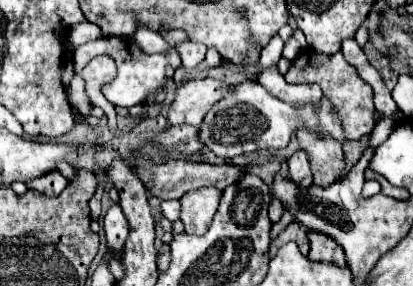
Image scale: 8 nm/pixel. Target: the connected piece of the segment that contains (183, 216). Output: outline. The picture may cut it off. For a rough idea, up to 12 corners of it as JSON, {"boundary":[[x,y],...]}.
{"boundary":[[218,188],[180,198],[186,234],[202,236],[218,206]]}

